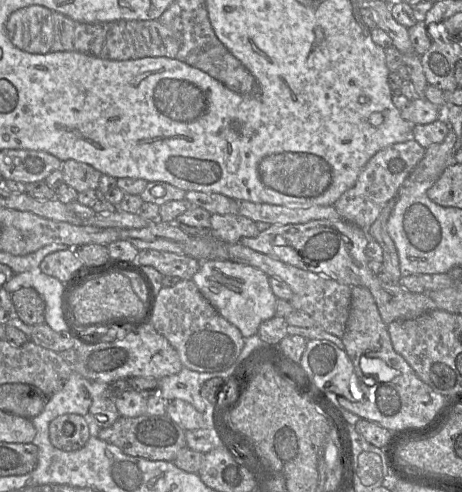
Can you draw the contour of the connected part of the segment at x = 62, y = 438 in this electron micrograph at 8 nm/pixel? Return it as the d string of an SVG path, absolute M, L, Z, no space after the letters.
M63 414L49 424L51 444L62 451L81 449L91 436L90 426L85 416Z

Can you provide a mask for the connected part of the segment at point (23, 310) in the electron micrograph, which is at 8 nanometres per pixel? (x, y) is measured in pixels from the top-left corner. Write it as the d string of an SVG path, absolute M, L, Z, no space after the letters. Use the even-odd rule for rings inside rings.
M33 287L11 293L15 316L29 326L45 323L45 301Z

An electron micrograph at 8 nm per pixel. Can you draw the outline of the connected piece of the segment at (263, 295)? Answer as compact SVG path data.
M208 260L201 262L192 280L216 311L237 327L244 338L257 334L260 324L275 316L277 297L270 287L269 277L255 267L229 260Z

